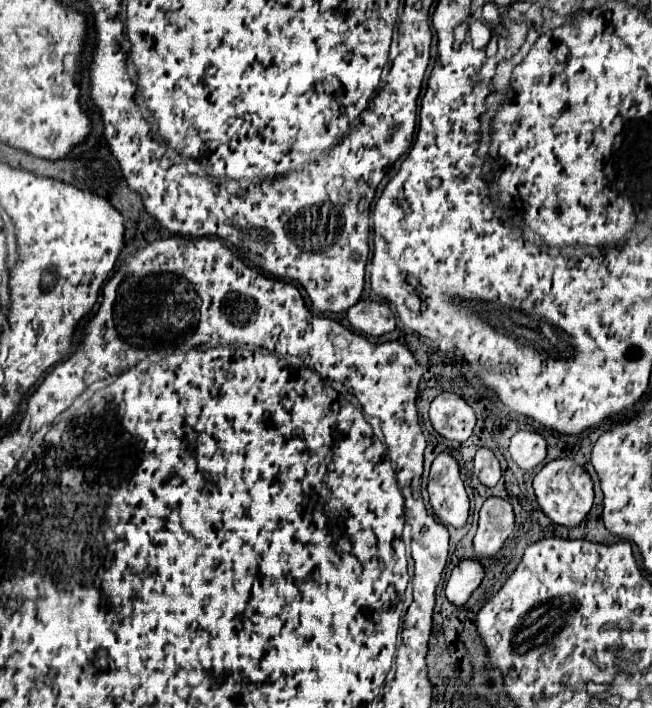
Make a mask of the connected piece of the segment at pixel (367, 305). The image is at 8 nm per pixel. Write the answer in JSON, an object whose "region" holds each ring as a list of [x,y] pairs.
{"region":[[[360,300],[348,310],[348,320],[352,328],[366,336],[382,336],[394,330],[396,320],[392,310],[386,304]]]}

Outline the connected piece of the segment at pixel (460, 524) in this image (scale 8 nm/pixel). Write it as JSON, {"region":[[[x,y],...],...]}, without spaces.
{"region":[[[442,452],[436,456],[428,476],[428,494],[436,518],[454,528],[464,528],[468,522],[468,494],[460,476],[458,462]]]}

